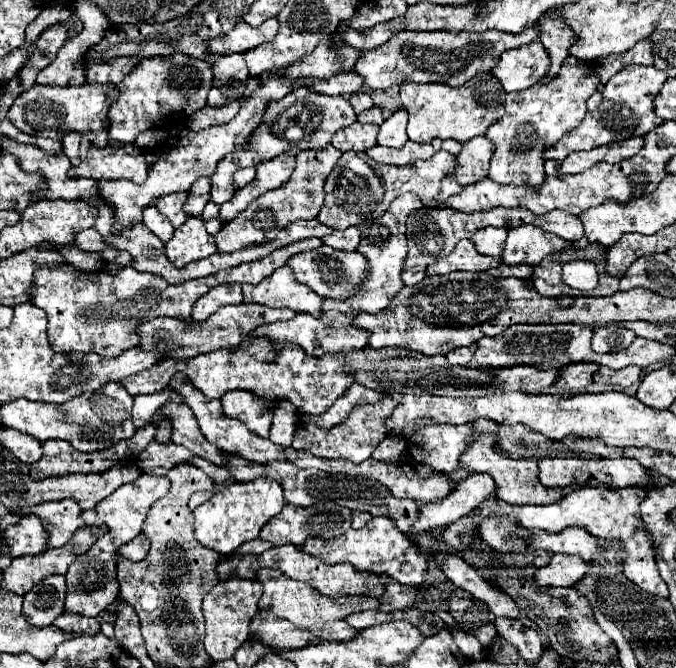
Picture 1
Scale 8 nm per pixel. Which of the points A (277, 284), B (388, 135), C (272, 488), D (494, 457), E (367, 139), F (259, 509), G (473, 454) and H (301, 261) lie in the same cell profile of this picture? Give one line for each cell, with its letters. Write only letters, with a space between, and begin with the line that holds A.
A
B
C F
D G
E
H

